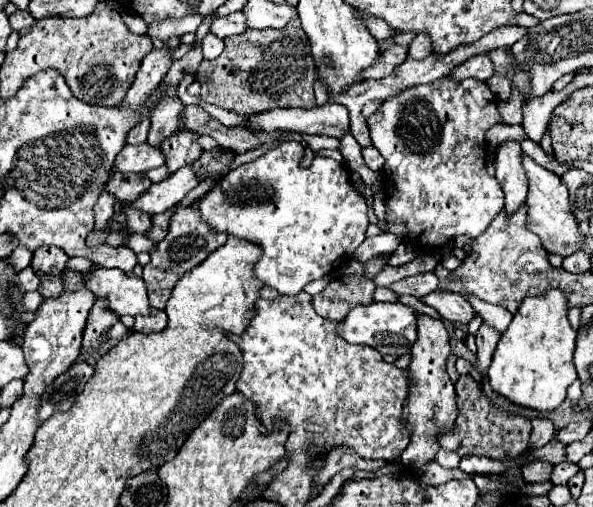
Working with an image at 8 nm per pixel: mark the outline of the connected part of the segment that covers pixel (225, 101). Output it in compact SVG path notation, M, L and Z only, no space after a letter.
M291 20L285 28L247 28L243 34L227 36L225 50L215 60L205 60L197 68L201 98L219 108L249 116L249 112L265 112L273 108L313 108L315 68L309 56L309 42L299 20Z

